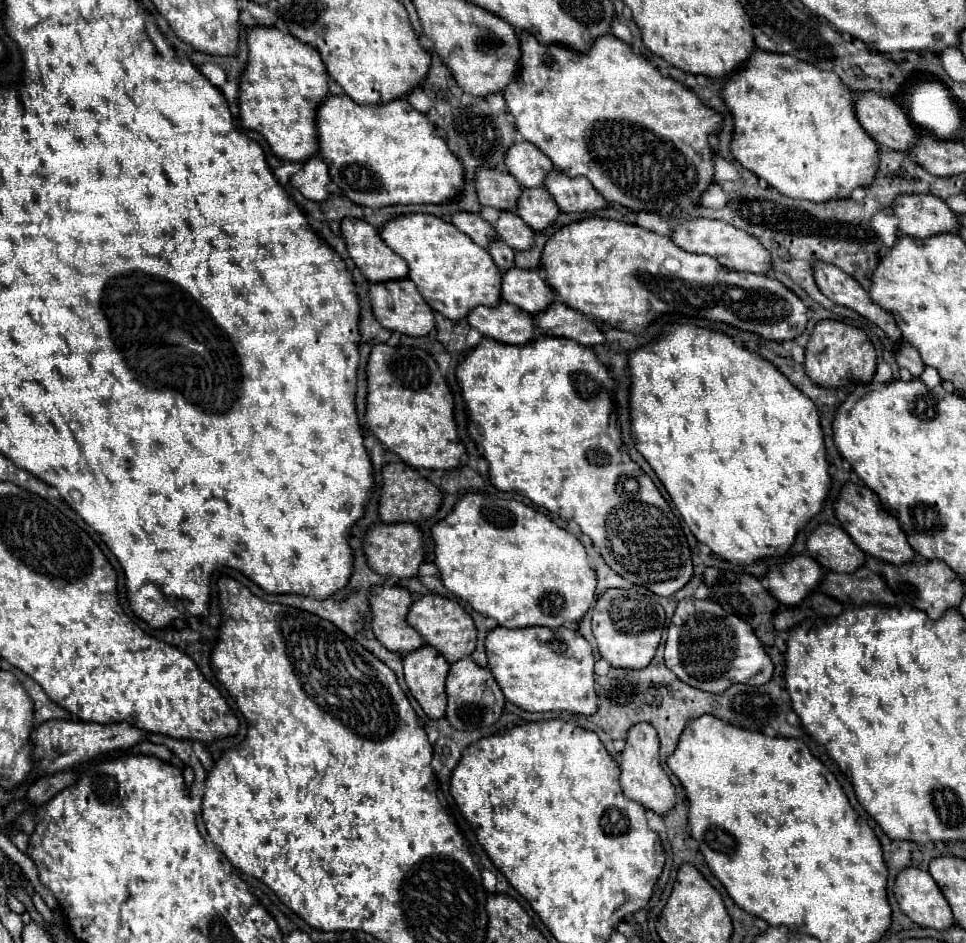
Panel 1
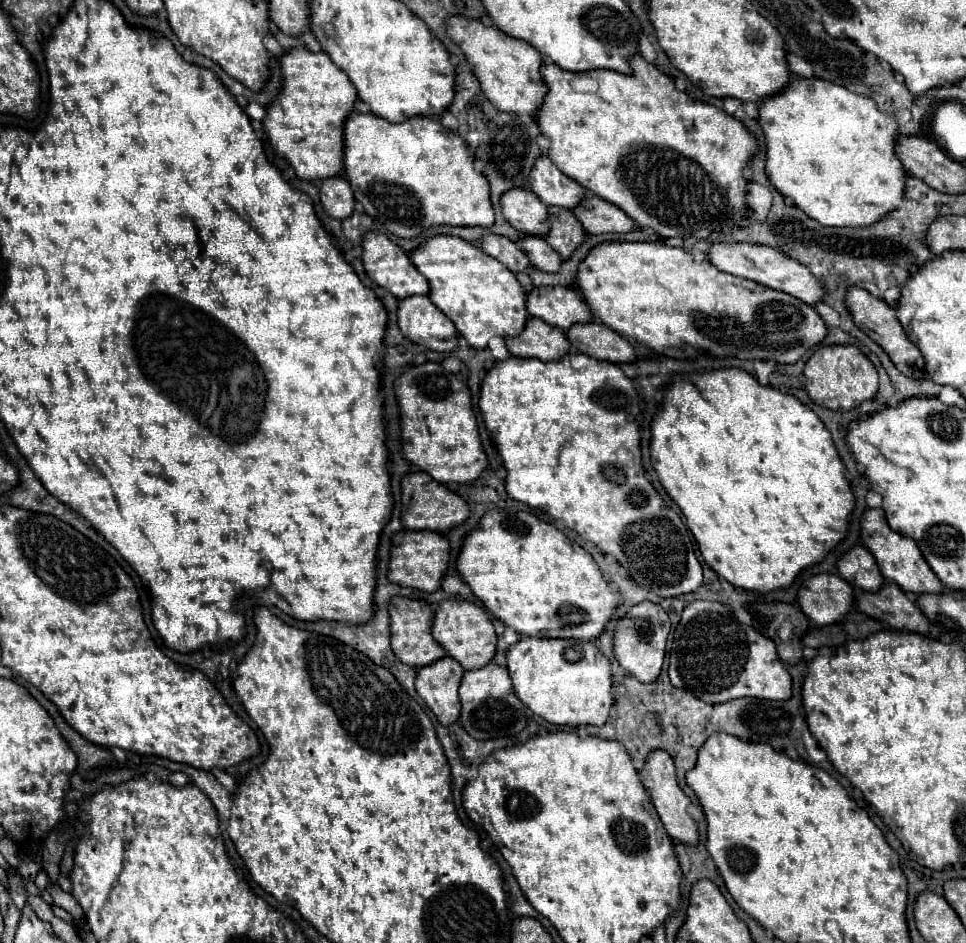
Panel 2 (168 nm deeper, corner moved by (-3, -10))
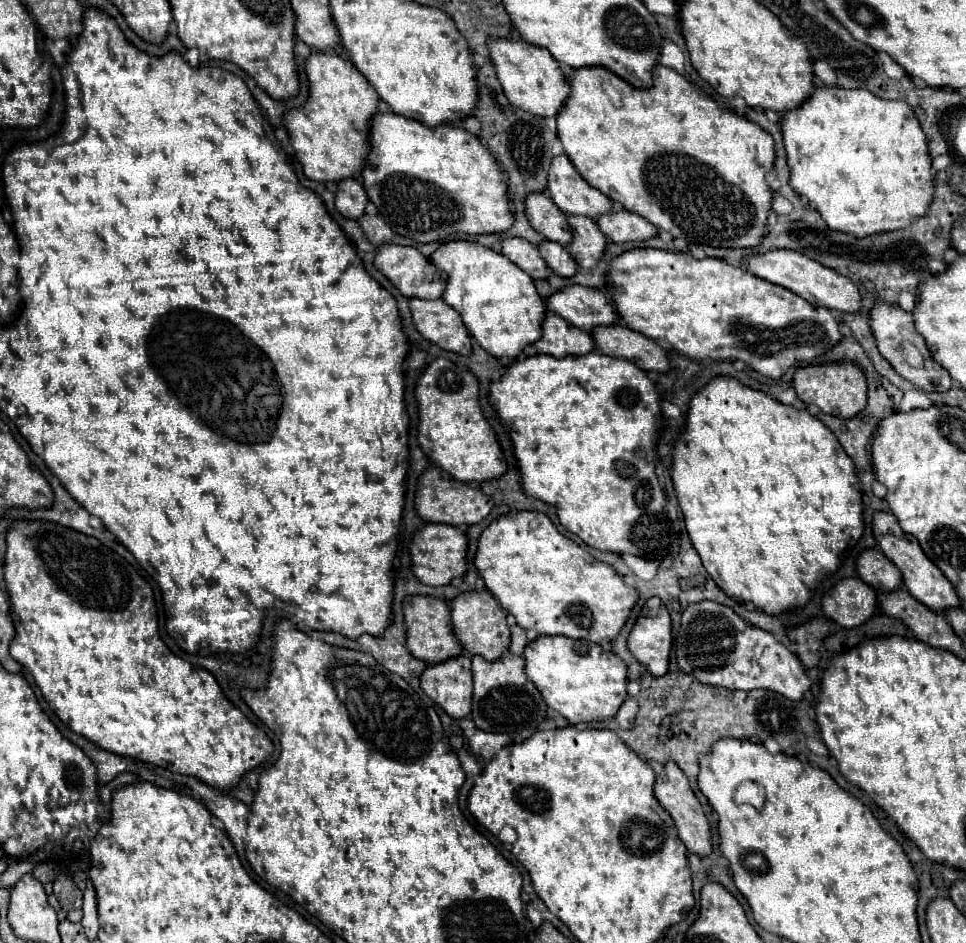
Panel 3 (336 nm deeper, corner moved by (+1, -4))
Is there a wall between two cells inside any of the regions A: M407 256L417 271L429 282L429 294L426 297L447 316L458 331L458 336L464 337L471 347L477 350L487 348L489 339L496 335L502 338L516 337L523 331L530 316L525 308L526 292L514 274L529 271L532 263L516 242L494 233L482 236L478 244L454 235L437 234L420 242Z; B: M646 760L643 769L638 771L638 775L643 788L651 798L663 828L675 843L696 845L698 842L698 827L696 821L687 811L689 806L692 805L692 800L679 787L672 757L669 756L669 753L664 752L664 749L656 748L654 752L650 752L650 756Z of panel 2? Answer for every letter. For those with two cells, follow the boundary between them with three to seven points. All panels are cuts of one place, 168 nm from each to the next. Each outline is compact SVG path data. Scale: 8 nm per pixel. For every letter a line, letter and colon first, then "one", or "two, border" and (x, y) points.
A: two, border (478, 244), (484, 252), (502, 262), (513, 274)
B: one

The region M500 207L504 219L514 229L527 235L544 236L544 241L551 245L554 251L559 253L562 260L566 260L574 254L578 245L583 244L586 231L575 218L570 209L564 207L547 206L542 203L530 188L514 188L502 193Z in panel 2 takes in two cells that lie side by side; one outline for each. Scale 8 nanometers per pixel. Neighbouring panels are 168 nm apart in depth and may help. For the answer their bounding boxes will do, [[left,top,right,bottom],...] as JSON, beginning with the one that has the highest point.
[[500,188,548,235],[544,206,586,260]]

